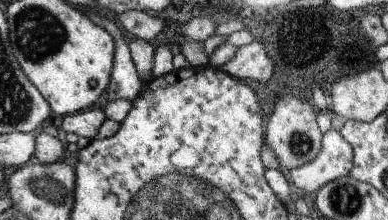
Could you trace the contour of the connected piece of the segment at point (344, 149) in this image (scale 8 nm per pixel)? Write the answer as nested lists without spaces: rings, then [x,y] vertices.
[[[331,129],[323,133],[320,153],[309,163],[294,167],[287,173],[288,180],[303,194],[318,192],[326,183],[345,176],[352,171],[354,153],[350,143]]]

